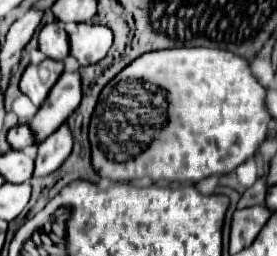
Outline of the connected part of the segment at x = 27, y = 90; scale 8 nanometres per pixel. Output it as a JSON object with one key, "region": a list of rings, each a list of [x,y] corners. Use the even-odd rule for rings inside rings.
{"region":[[[45,59],[39,65],[29,65],[25,69],[19,87],[33,101],[35,107],[41,107],[61,73],[63,73],[63,63],[61,61]]]}

